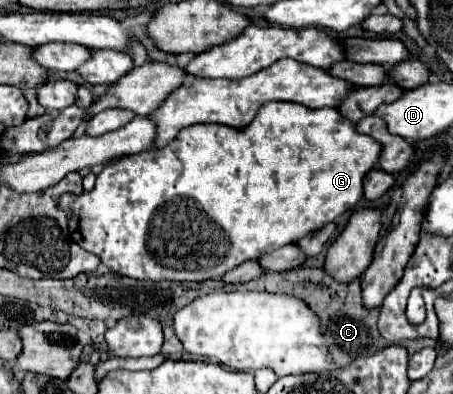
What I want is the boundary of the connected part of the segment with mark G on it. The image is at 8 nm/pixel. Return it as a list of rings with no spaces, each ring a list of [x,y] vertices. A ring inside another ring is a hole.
[[[266,103],[256,113],[254,121],[248,127],[234,129],[228,125],[190,125],[182,129],[178,137],[162,149],[148,149],[138,155],[124,155],[118,161],[106,165],[100,175],[96,177],[96,187],[90,193],[82,193],[80,197],[64,195],[60,201],[62,209],[72,211],[70,219],[70,237],[86,251],[98,255],[106,267],[116,271],[118,275],[128,275],[132,279],[150,279],[150,281],[206,281],[206,279],[220,279],[224,271],[248,261],[266,255],[268,251],[280,249],[296,239],[318,231],[322,225],[336,221],[342,213],[352,209],[358,199],[364,195],[362,179],[364,175],[376,165],[380,157],[380,145],[368,135],[360,135],[354,129],[354,123],[344,119],[336,109],[322,107],[322,109],[308,109],[296,103]]]

